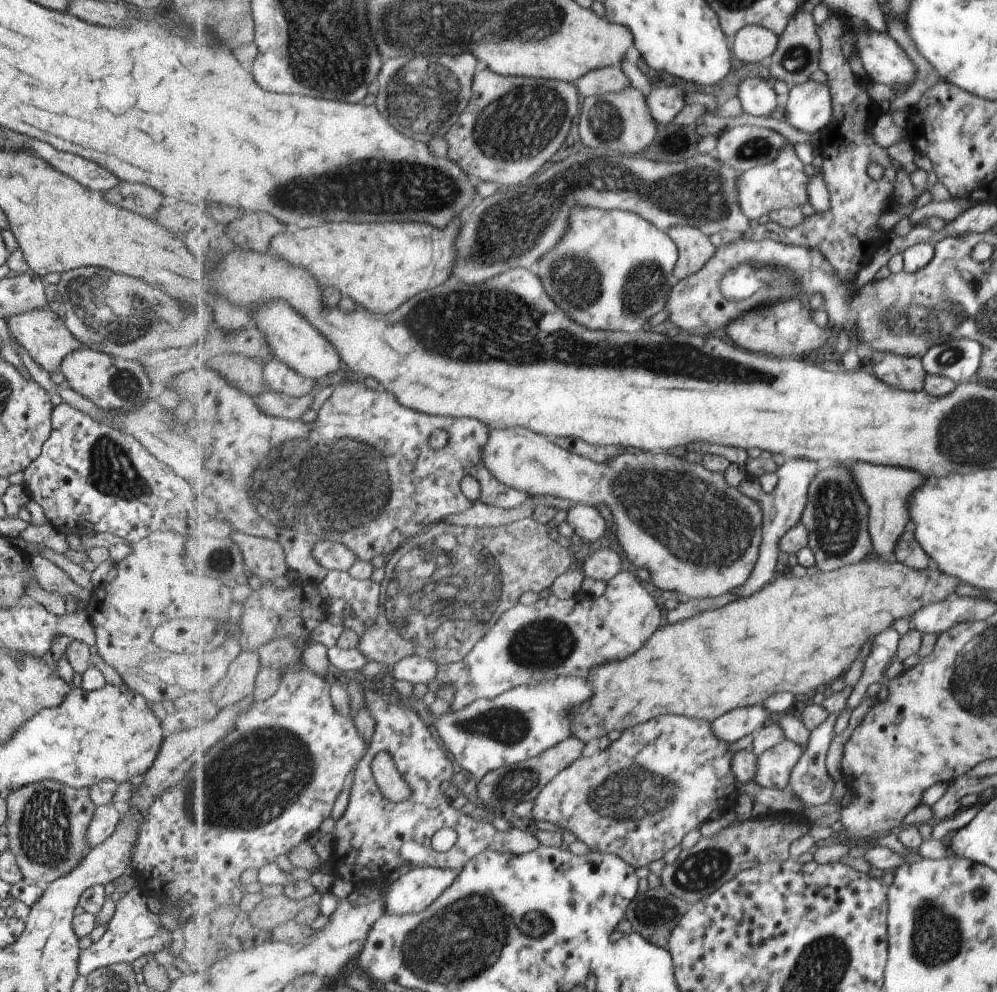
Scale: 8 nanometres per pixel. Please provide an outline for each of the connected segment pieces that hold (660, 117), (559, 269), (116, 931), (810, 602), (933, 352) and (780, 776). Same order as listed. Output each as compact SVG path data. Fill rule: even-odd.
M679 86L660 87L651 90L647 96L647 105L657 124L669 124L687 106L687 94Z
M581 205L571 211L570 224L573 226L567 236L559 242L559 246L547 252L545 262L539 259L535 268L536 274L541 274L547 292L555 298L555 302L559 302L559 306L563 306L563 311L593 330L636 333L649 322L651 316L666 310L671 289L677 283L674 270L680 257L678 243L668 232L635 211L599 210Z
M135 887L114 903L114 912L106 931L95 943L78 954L78 975L88 975L95 969L113 964L129 963L145 954L155 954L171 944L172 934L160 925L158 915L148 910L141 892Z
M868 556L865 560L861 560L859 564L853 564L853 566L847 565L839 570L828 573L818 572L812 576L796 577L791 572L784 573L753 596L736 598L734 601L718 609L705 611L689 619L683 619L678 623L668 624L664 628L660 628L653 634L653 638L650 638L649 642L641 647L641 650L635 656L627 658L625 662L613 662L613 664L599 666L599 670L595 670L595 674L590 674L588 677L590 685L594 688L594 698L576 707L575 711L572 711L574 714L573 736L582 738L585 742L591 742L595 738L599 739L607 736L607 734L611 734L613 730L625 733L627 729L647 722L651 718L657 718L659 714L683 714L688 717L697 717L713 722L733 709L761 705L769 696L773 696L777 692L791 692L795 696L803 696L803 694L815 692L819 686L831 684L837 678L844 676L845 672L853 666L853 662L859 658L859 648L863 646L863 642L867 642L869 638L875 638L885 629L891 628L891 625L897 618L908 618L909 620L916 611L925 605L945 601L947 597L955 594L958 584L958 578L953 578L951 575L945 574L937 567L929 565L924 569L912 569L905 566L901 561L894 559L886 561L883 559L883 562L881 562L881 559L875 556ZM625 704L631 706L631 716L629 716L629 710L625 710Z
M951 338L927 349L922 354L922 367L927 375L947 377L960 384L976 373L980 354L977 341Z
M785 738L775 748L758 757L758 773L755 782L762 788L786 789L790 786L793 769L801 760L803 753L800 744Z

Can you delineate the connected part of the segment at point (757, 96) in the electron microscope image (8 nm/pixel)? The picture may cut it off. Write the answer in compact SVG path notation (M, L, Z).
M746 77L738 86L738 98L745 113L769 117L782 99L761 77Z

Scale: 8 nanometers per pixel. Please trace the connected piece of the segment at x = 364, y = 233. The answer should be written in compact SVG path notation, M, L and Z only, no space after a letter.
M459 218L445 228L423 222L331 222L277 236L271 254L310 270L323 289L335 286L371 312L389 314L419 292L451 278L458 262L456 242L463 224Z

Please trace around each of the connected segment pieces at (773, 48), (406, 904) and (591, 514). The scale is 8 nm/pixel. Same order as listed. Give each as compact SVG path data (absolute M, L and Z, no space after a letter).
M744 26L735 36L732 52L741 62L761 62L773 57L778 50L780 36L767 27Z
M420 866L411 868L396 881L388 883L386 915L404 915L427 910L457 880L459 872L440 867Z
M572 504L567 510L565 522L574 530L574 538L579 544L595 542L607 535L607 522L596 507Z

